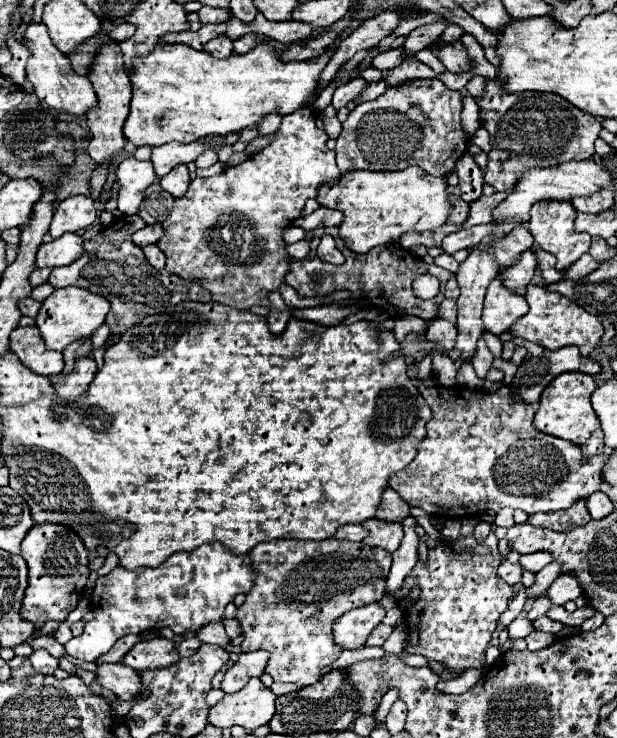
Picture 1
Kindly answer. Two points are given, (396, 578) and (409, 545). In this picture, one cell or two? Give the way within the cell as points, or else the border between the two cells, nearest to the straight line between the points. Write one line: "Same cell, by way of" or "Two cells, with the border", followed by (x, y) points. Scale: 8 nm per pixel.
Same cell, by way of (409, 562)

